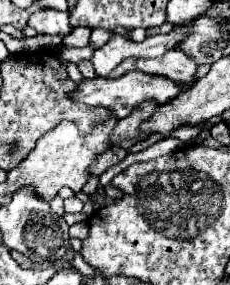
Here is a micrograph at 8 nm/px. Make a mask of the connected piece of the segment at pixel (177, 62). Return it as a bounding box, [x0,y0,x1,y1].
[109,49,197,91]

